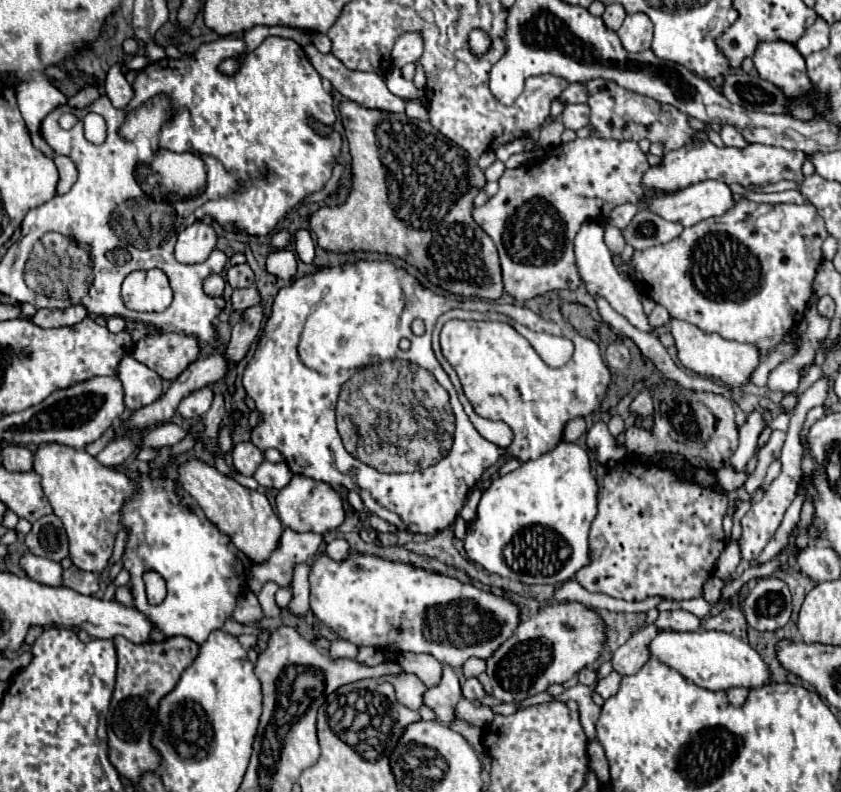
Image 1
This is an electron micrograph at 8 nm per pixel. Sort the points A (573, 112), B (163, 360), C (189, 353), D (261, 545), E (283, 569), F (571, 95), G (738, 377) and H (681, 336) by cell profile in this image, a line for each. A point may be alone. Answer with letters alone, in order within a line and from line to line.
A
B C
D
E
F
G H

